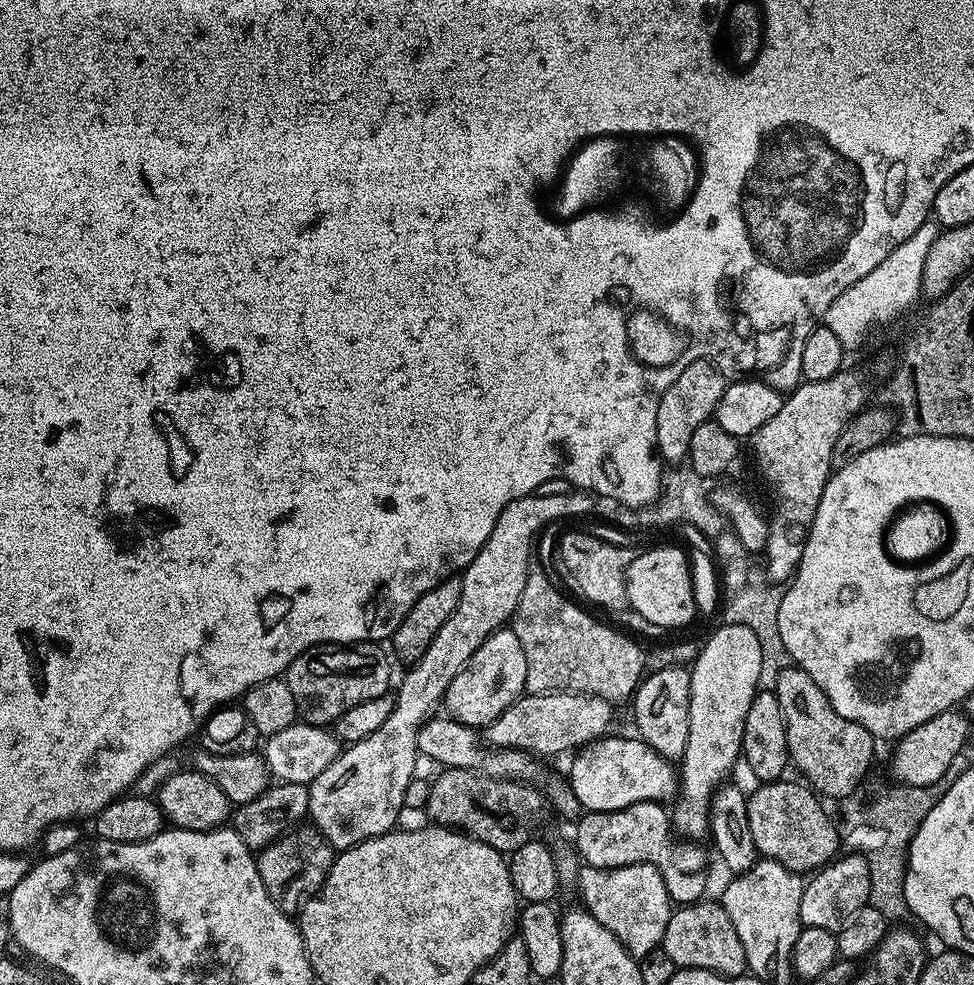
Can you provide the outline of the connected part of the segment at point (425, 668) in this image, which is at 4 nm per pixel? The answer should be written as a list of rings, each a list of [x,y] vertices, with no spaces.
[[[571,490],[566,494],[550,497],[538,497],[533,494],[510,502],[510,506],[506,506],[506,510],[498,514],[498,522],[494,530],[490,530],[490,538],[486,538],[476,557],[469,562],[467,568],[463,569],[462,598],[454,614],[450,614],[442,630],[434,634],[434,642],[426,646],[426,654],[422,654],[422,658],[415,661],[409,667],[412,669],[401,678],[400,692],[395,693],[396,701],[394,710],[390,710],[390,718],[386,718],[386,722],[382,722],[382,726],[378,726],[374,734],[362,738],[362,742],[347,745],[336,760],[330,762],[330,766],[326,766],[326,770],[322,770],[322,774],[318,774],[318,778],[314,778],[308,785],[308,816],[311,823],[332,843],[333,849],[352,848],[364,840],[381,836],[397,827],[396,819],[399,818],[400,812],[405,811],[406,786],[410,786],[410,782],[417,775],[416,735],[418,730],[425,722],[437,715],[438,709],[443,705],[444,695],[450,682],[458,678],[460,671],[470,662],[474,650],[478,650],[478,646],[482,646],[482,642],[486,642],[490,634],[505,627],[516,615],[522,590],[526,590],[528,570],[534,564],[532,539],[535,538],[536,531],[543,524],[548,524],[551,520],[560,520],[563,516],[586,515],[592,508],[592,500],[593,497],[583,490]]]

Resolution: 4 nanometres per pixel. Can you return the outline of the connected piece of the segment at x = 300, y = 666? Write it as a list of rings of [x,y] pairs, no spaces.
[[[315,644],[313,648],[308,648],[302,654],[298,654],[298,658],[294,658],[294,662],[288,667],[286,679],[290,686],[290,694],[294,694],[294,702],[296,703],[296,711],[299,719],[305,724],[315,724],[317,726],[331,725],[339,716],[346,714],[346,710],[350,710],[353,706],[358,706],[358,702],[370,702],[370,698],[378,698],[382,694],[390,691],[388,683],[392,680],[392,668],[388,665],[388,660],[380,652],[371,652],[368,646],[349,646],[347,644]]]

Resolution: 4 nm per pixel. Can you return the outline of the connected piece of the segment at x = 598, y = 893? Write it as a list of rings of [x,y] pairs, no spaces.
[[[649,864],[618,866],[617,868],[581,867],[580,896],[583,907],[590,915],[598,918],[626,951],[641,957],[650,950],[661,947],[666,934],[666,926],[674,911],[674,901],[668,897],[666,882],[662,874]]]

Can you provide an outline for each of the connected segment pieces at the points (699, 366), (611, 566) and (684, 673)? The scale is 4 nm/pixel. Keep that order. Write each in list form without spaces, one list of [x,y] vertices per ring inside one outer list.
[[[695,360],[670,382],[670,390],[662,394],[662,402],[658,402],[658,418],[656,419],[656,452],[665,461],[683,461],[690,450],[690,438],[702,422],[713,419],[716,407],[726,387],[726,378],[718,378],[720,369],[710,360]]]
[[[591,531],[568,532],[560,540],[560,564],[572,584],[592,604],[600,608],[609,608],[613,614],[619,614],[628,608],[626,594],[626,570],[634,555],[633,549],[612,545],[593,535]]]
[[[687,667],[658,670],[645,675],[634,693],[638,736],[665,759],[676,762],[683,757],[690,734],[690,678]]]

